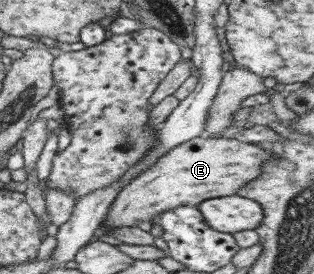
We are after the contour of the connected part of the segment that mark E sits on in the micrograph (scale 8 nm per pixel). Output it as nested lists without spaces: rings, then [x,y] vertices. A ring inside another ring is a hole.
[[[200,135],[168,150],[148,170],[138,174],[118,192],[107,216],[105,235],[120,227],[138,227],[141,222],[154,222],[157,215],[182,205],[198,206],[202,201],[238,194],[248,181],[262,174],[262,163],[274,160],[276,154],[239,136],[212,138]]]

